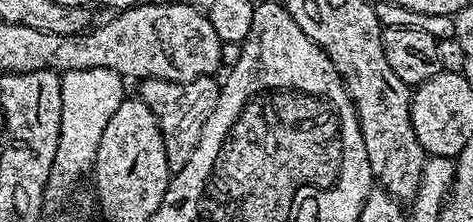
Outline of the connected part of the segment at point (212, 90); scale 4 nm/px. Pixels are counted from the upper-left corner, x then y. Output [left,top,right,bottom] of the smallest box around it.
[138,75,221,173]

